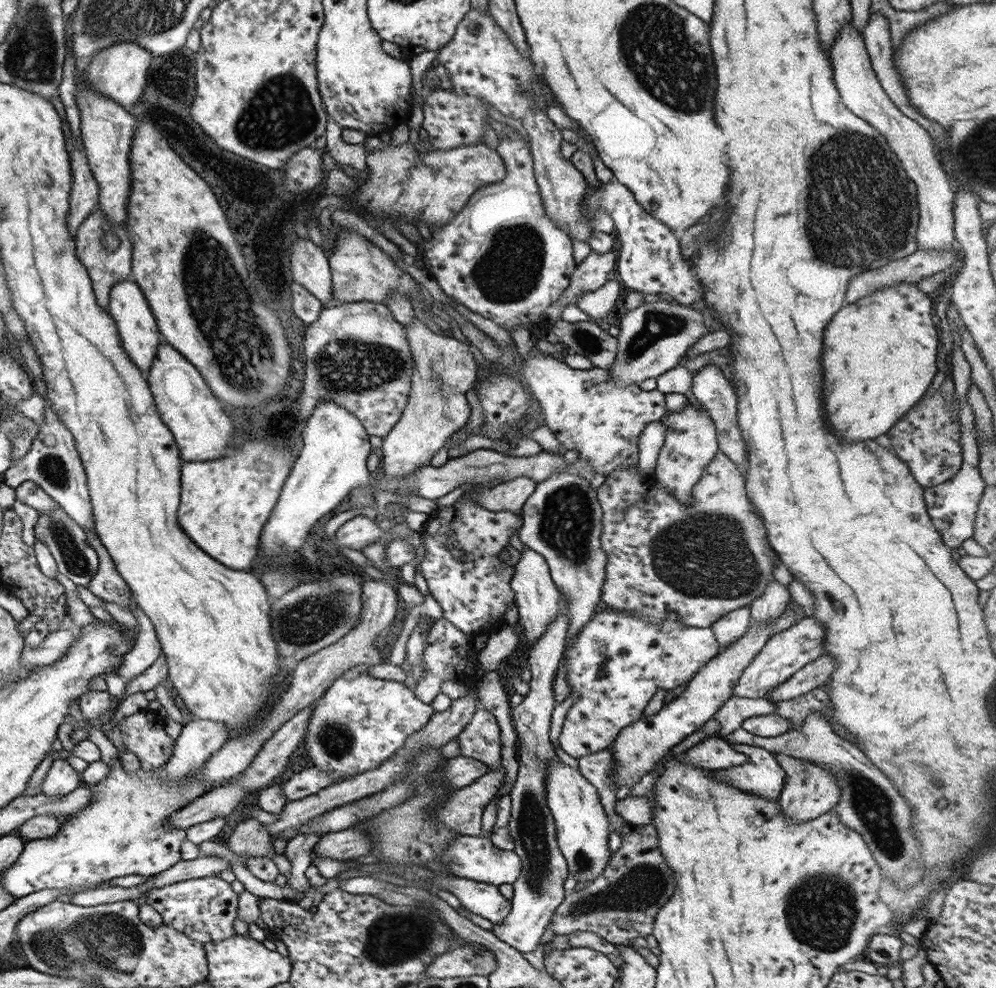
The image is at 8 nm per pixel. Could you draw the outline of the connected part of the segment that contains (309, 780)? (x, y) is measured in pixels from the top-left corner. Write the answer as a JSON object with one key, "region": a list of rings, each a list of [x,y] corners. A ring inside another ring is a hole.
{"region":[[[310,766],[308,769],[296,769],[281,786],[281,793],[288,801],[299,800],[333,783],[335,779],[329,775],[329,771]]]}

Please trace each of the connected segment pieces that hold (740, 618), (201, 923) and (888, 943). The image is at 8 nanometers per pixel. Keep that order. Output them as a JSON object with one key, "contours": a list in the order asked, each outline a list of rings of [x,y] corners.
{"contours":[[[[743,607],[734,609],[732,612],[727,612],[717,621],[714,621],[710,625],[710,629],[716,642],[720,645],[720,649],[722,649],[724,646],[728,646],[739,639],[747,631],[747,627],[750,624],[749,608]]],[[[206,876],[176,882],[161,888],[151,888],[145,892],[141,904],[153,907],[161,915],[164,925],[175,928],[189,939],[201,944],[231,937],[235,933],[233,920],[236,917],[238,895],[231,890],[229,883],[214,877]]],[[[872,935],[865,945],[862,958],[875,964],[881,970],[888,966],[898,966],[901,963],[899,951],[901,950],[902,939],[890,935]]]]}

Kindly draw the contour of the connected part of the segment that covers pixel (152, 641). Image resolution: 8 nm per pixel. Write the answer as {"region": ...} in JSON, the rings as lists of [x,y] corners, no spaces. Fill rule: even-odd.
{"region":[[[128,598],[130,613],[137,622],[137,636],[133,638],[132,648],[125,654],[122,664],[119,665],[117,676],[125,682],[143,673],[162,654],[154,629],[147,616],[136,606],[134,599]]]}

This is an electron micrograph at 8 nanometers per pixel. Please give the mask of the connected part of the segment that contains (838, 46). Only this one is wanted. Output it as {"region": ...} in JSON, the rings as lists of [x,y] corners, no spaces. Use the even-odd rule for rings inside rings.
{"region":[[[847,22],[839,36],[833,40],[831,50],[833,82],[841,103],[858,118],[867,122],[884,140],[888,148],[899,159],[901,169],[916,188],[918,222],[916,228],[917,250],[944,251],[951,248],[953,234],[953,190],[941,163],[935,154],[934,143],[921,128],[920,124],[905,117],[889,101],[879,80],[871,68],[870,58],[866,54],[862,34],[853,28],[853,22]]]}

